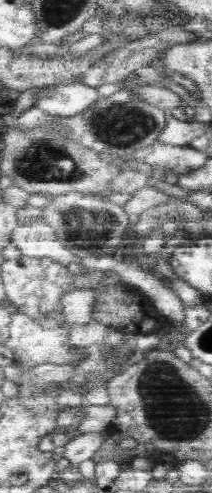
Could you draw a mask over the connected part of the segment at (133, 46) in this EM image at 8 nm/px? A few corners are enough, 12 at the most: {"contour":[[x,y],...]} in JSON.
{"contour":[[171,25],[156,34],[127,41],[107,63],[82,82],[97,88],[152,68],[163,51],[196,37]]}

